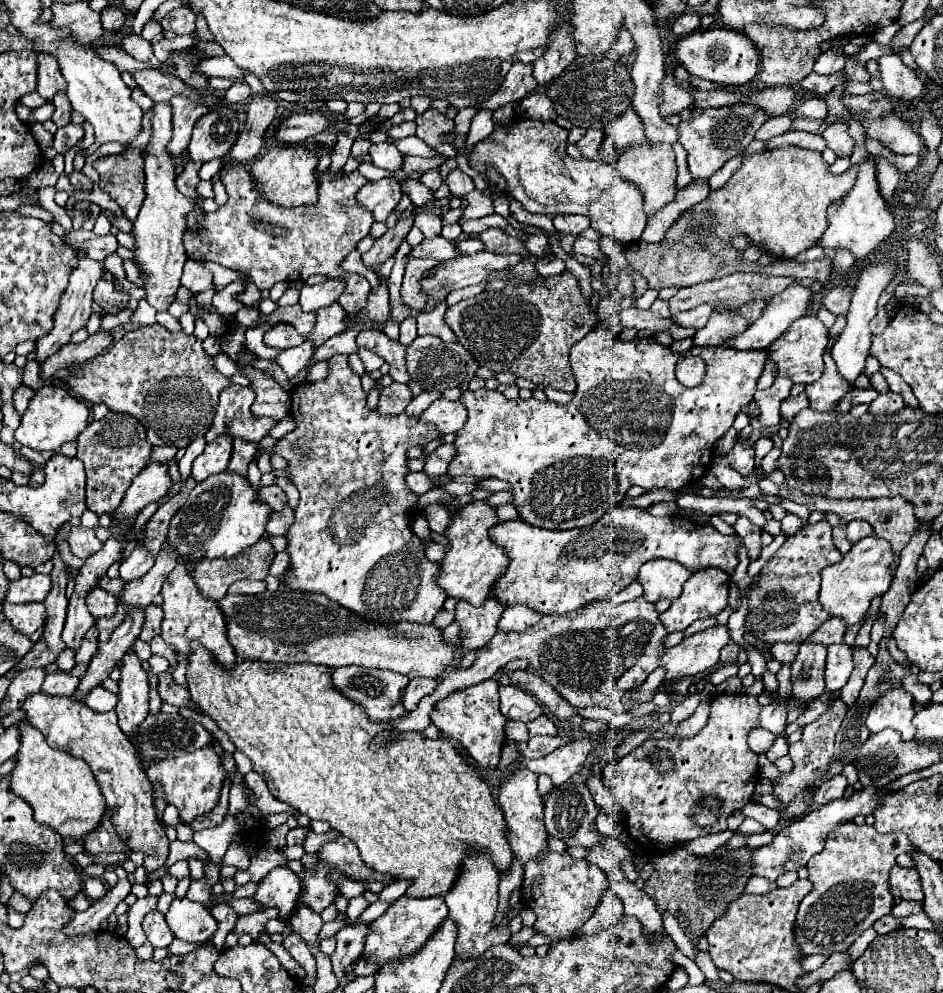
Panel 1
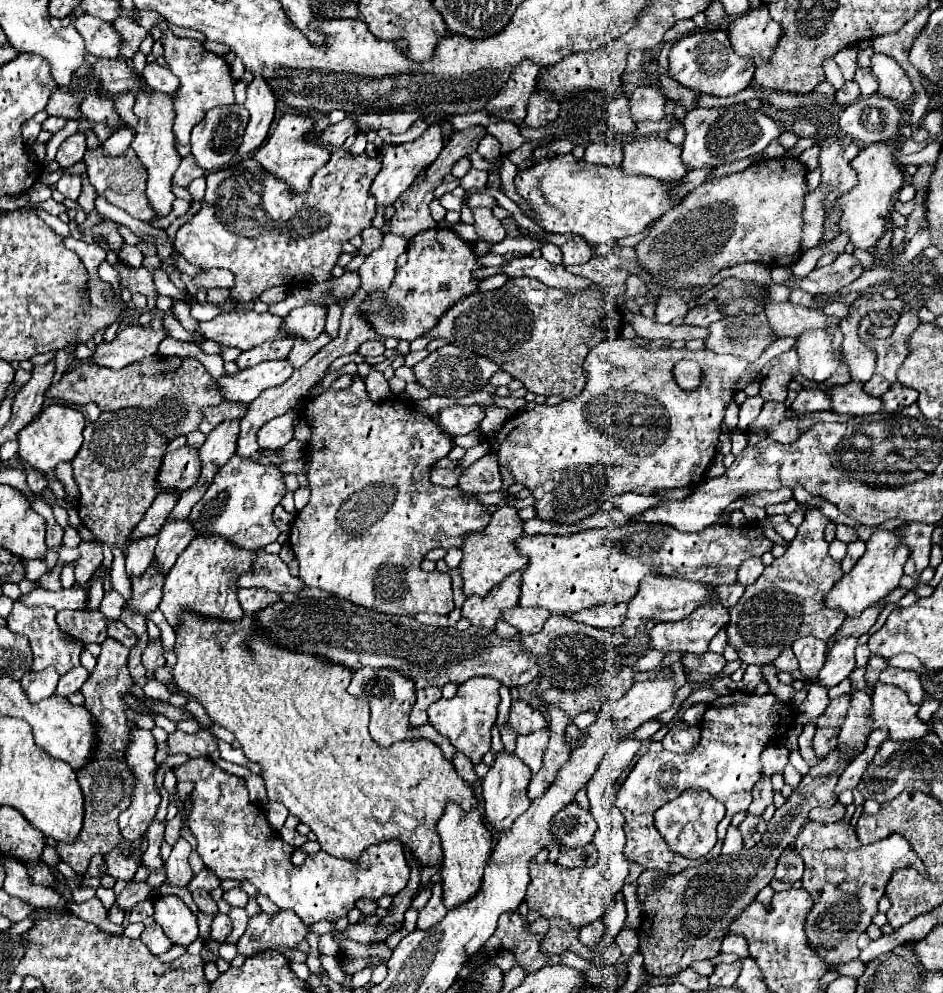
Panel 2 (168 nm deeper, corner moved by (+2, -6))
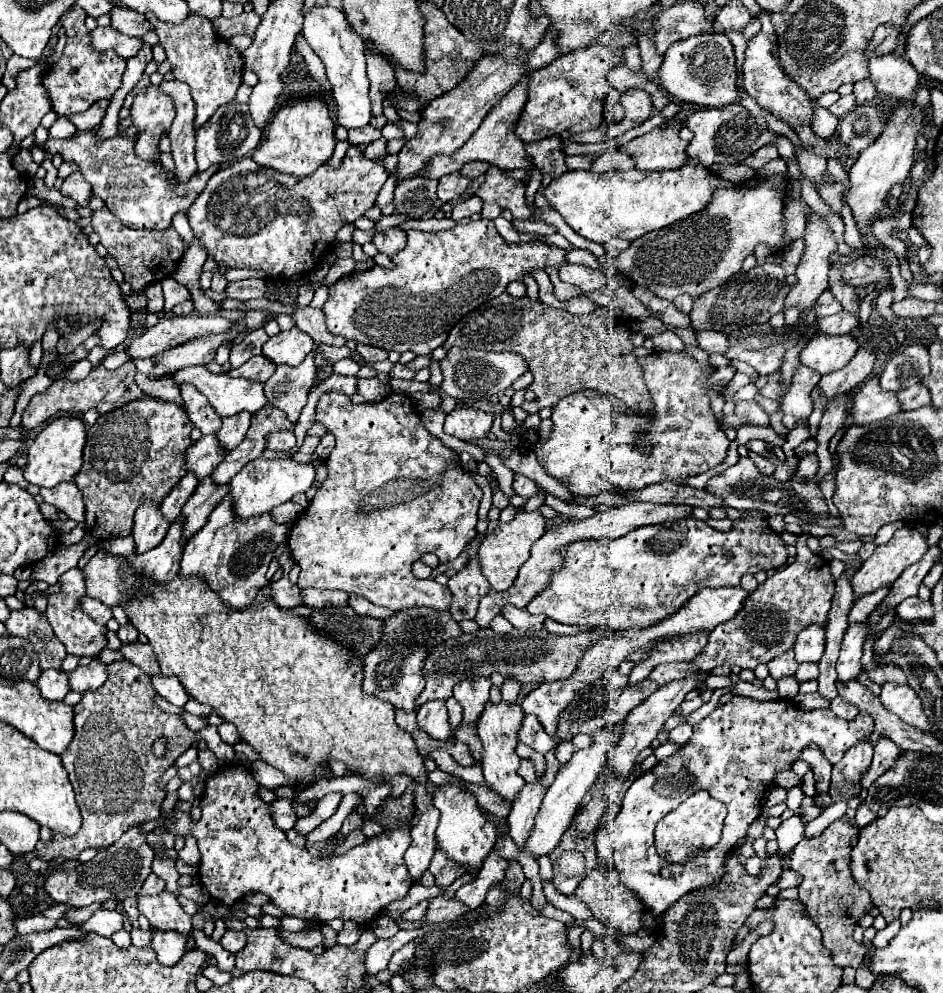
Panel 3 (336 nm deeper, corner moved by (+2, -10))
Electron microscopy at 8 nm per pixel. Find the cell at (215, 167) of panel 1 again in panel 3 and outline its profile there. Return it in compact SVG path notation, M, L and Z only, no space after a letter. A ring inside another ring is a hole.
M178 212L178 214L174 214L174 218L172 218L172 226L174 226L174 230L180 234L182 242L186 244L186 248L190 248L194 236L192 236L192 230L190 230L186 212Z

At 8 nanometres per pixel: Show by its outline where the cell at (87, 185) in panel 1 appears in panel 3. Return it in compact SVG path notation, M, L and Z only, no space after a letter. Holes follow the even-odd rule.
M74 172L64 180L64 184L60 188L60 194L76 200L80 206L86 206L92 190L90 190L90 184L84 180L84 176L80 172Z

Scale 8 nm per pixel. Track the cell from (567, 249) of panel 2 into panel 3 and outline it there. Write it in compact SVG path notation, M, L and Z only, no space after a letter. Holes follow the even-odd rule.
M564 264L560 268L560 280L578 286L584 292L592 292L598 290L600 286L604 286L608 282L608 278L588 266L578 266L578 264Z

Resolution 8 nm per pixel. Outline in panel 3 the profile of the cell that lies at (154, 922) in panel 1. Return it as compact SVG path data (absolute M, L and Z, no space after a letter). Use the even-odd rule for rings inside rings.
M154 930L152 932L152 950L156 952L156 960L160 964L172 966L176 960L180 960L186 952L184 948L186 936L180 936L178 932L166 932L166 930Z

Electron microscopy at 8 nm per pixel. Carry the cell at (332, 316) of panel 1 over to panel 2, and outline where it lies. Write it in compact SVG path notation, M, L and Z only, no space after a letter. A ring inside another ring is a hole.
M320 334L316 340L312 340L312 342L304 342L304 340L296 340L294 342L294 346L292 346L292 352L288 354L288 362L294 366L294 368L300 368L300 366L304 366L322 346L326 346L330 342L330 338L328 338L328 334Z

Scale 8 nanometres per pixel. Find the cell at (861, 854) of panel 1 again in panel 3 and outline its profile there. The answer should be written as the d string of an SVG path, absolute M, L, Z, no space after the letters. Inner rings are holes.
M836 820L820 836L802 838L790 852L790 868L802 874L800 900L806 904L808 914L822 930L822 946L830 950L830 958L836 966L858 968L866 956L866 946L858 944L852 934L860 924L860 918L874 908L870 894L856 884L850 870L850 852L852 840L858 836L858 826L850 822ZM858 890L858 892L856 892Z

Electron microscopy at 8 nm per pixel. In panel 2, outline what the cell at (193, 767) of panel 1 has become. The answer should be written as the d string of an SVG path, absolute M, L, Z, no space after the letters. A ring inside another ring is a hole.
M192 758L190 762L176 766L174 774L178 780L194 782L194 804L188 824L198 840L198 852L204 864L220 876L220 880L232 878L252 882L260 894L268 896L278 908L292 910L306 926L312 926L318 920L336 922L346 916L360 898L378 900L386 894L394 896L408 884L410 866L404 858L400 840L374 844L372 848L366 848L364 856L356 862L334 858L320 850L318 854L308 856L308 864L294 866L290 862L294 846L286 844L284 848L280 834L272 830L264 810L250 802L244 778L224 772L210 762L210 758Z

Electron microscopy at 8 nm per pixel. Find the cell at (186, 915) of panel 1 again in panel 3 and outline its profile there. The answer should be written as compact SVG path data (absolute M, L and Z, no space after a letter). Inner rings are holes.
M166 890L156 896L138 896L138 910L156 930L174 930L184 936L192 932L190 916L182 910L176 896Z

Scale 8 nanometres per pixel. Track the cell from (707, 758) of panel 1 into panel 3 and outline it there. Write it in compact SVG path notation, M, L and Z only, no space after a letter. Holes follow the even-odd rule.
M732 696L730 702L718 706L698 726L694 726L692 750L688 750L690 746L684 746L664 764L658 764L650 772L636 778L626 790L614 824L614 860L622 884L640 896L642 904L652 914L662 914L682 894L694 888L714 884L724 872L726 854L758 816L762 794L772 784L776 770L790 768L792 762L800 758L800 750L810 742L818 744L824 756L836 764L842 754L856 744L856 740L868 738L872 730L874 722L866 712L860 712L854 720L846 722L836 718L828 708L806 712L787 700L760 702L746 696ZM696 790L706 790L728 808L728 818L724 820L718 846L696 853L683 863L664 862L654 848L654 828L668 812L680 806L680 802ZM664 866L672 870L670 880L662 876Z

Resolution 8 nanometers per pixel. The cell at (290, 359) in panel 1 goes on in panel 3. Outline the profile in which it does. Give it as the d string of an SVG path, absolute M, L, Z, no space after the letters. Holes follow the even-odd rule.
M186 366L186 368L180 368L174 374L174 380L176 380L176 384L188 382L188 384L196 386L208 398L208 402L214 406L214 410L220 416L234 416L234 414L238 414L242 410L258 412L268 402L268 398L264 396L264 382L250 380L250 378L232 378L228 374L212 374L206 366Z

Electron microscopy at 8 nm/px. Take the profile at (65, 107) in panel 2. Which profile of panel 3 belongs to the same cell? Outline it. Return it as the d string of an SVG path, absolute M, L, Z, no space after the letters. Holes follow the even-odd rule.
M98 100L98 102L94 102L86 112L68 116L68 120L70 120L78 130L82 130L82 132L86 132L86 130L90 130L90 128L98 128L100 122L102 122L102 118L104 118L104 112L106 112L108 104L110 104L108 100Z

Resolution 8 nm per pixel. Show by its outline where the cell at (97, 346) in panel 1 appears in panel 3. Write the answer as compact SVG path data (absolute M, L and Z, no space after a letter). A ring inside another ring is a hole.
M184 316L184 318L162 318L156 326L142 330L128 344L126 352L132 360L162 354L164 350L176 348L188 340L202 338L208 334L226 334L232 328L232 320L222 316Z

